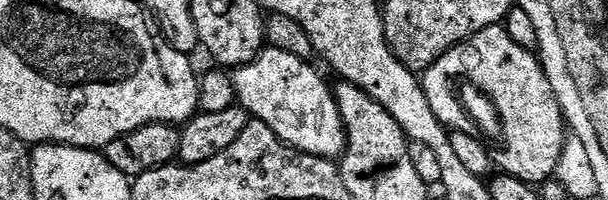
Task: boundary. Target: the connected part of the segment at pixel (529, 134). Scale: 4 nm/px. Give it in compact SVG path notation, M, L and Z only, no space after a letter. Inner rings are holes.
M505 26L489 27L457 43L427 71L421 72L420 82L428 105L436 112L443 110L442 102L450 91L450 79L465 80L485 96L489 106L491 103L498 110L502 135L506 140L498 155L496 151L496 163L502 166L499 168L505 174L518 179L518 171L522 171L522 167L534 167L534 159L542 159L538 167L546 167L546 159L550 159L550 143L546 143L546 135L550 135L554 115L562 114L560 101L556 101L556 93L552 93L552 85L548 85L548 77L544 77L544 69L538 64L534 51L516 45ZM534 127L538 127L538 135L534 135Z

